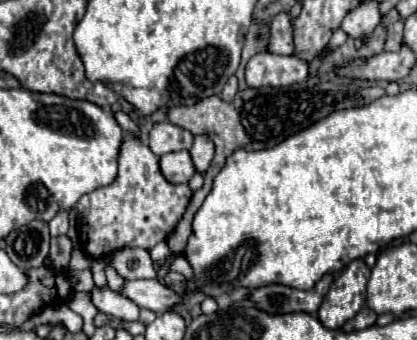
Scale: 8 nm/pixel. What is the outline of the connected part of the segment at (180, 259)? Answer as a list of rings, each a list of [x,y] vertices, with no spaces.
[[[171,253],[167,256],[166,261],[171,260],[171,270],[182,274],[186,279],[194,278],[193,270],[183,255],[172,258]]]

